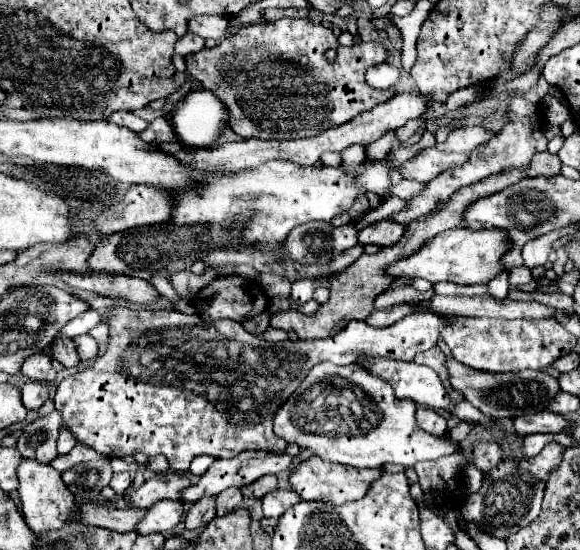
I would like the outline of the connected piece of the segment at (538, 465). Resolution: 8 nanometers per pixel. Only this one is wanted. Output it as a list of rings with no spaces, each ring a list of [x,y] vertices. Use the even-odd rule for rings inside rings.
[[[551,442],[537,456],[521,460],[521,470],[531,472],[535,478],[547,480],[551,468],[555,468],[555,464],[559,464],[561,458],[563,458],[563,446],[557,442]]]

